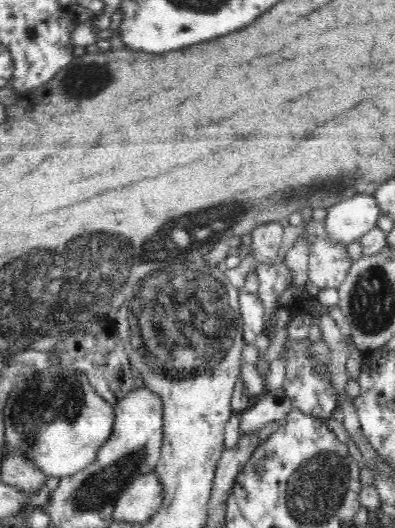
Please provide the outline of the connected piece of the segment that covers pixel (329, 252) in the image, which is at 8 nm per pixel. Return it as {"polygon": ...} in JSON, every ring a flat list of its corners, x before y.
{"polygon":[[324,220,308,222,304,236,308,236,310,240,310,282,320,290,338,288,353,263,348,257,346,244,330,240]]}

